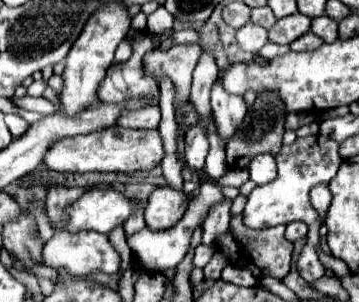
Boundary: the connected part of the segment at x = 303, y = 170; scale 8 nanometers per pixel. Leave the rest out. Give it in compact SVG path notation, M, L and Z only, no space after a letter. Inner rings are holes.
M322 134L316 136L306 136L306 138L296 138L292 146L282 146L282 150L276 154L276 164L278 164L278 178L270 184L256 186L252 194L248 196L246 208L244 208L244 226L248 228L270 228L278 224L288 224L294 220L302 220L308 224L306 244L297 261L297 269L307 283L314 282L325 274L325 268L321 264L317 250L320 246L321 237L319 234L320 220L316 210L310 206L310 188L316 184L328 184L338 168L340 168L340 154L338 154L338 144Z

